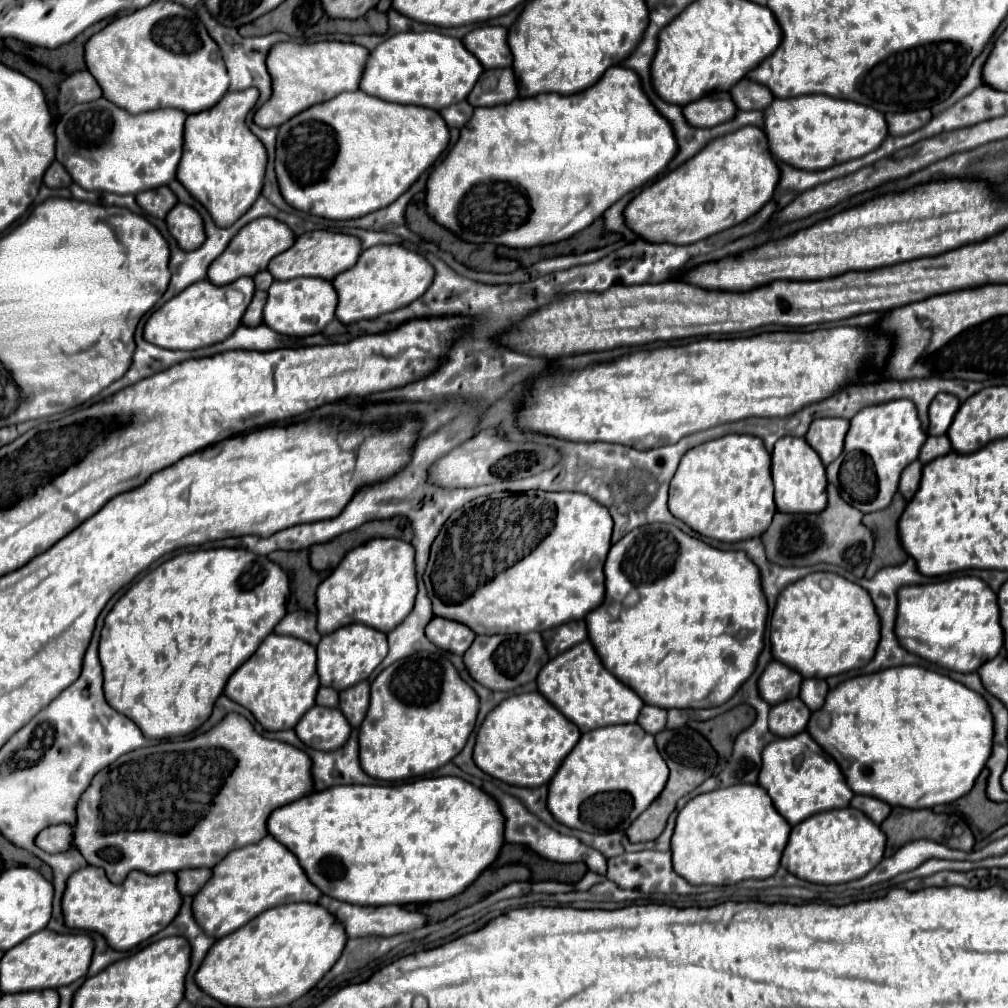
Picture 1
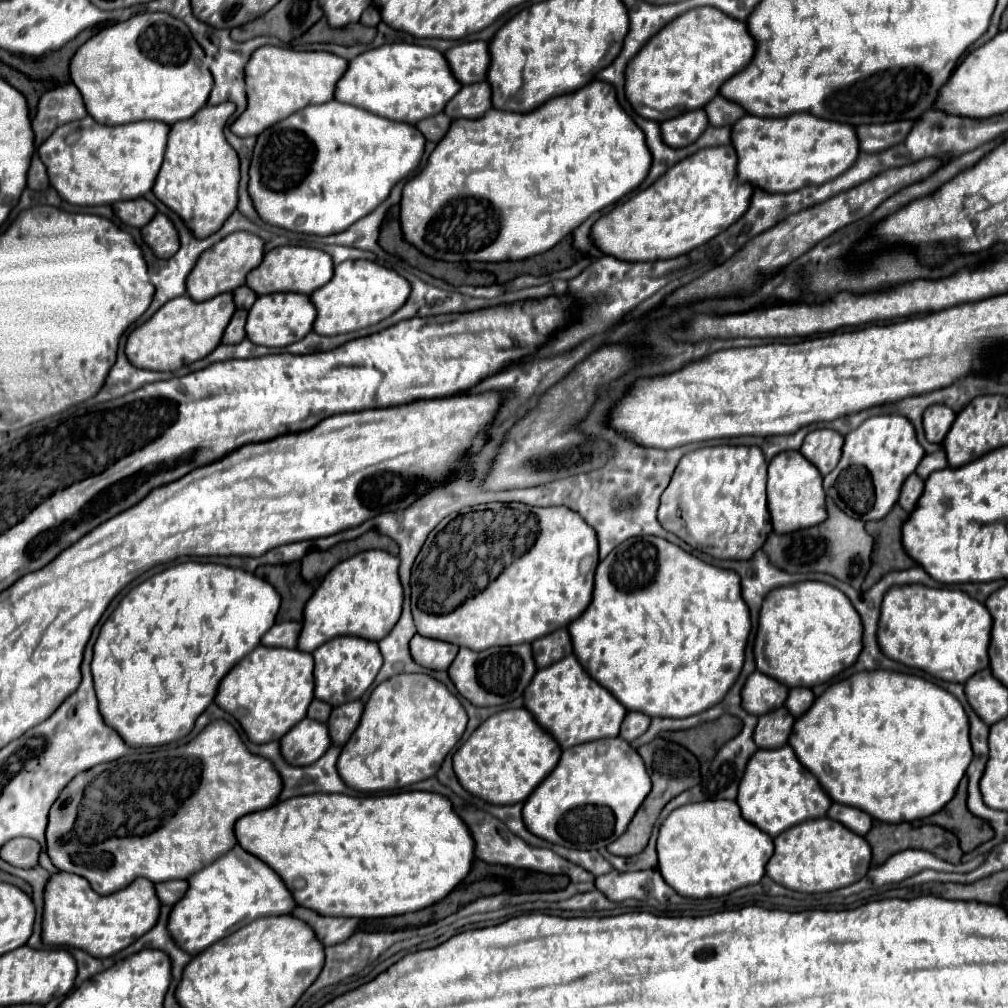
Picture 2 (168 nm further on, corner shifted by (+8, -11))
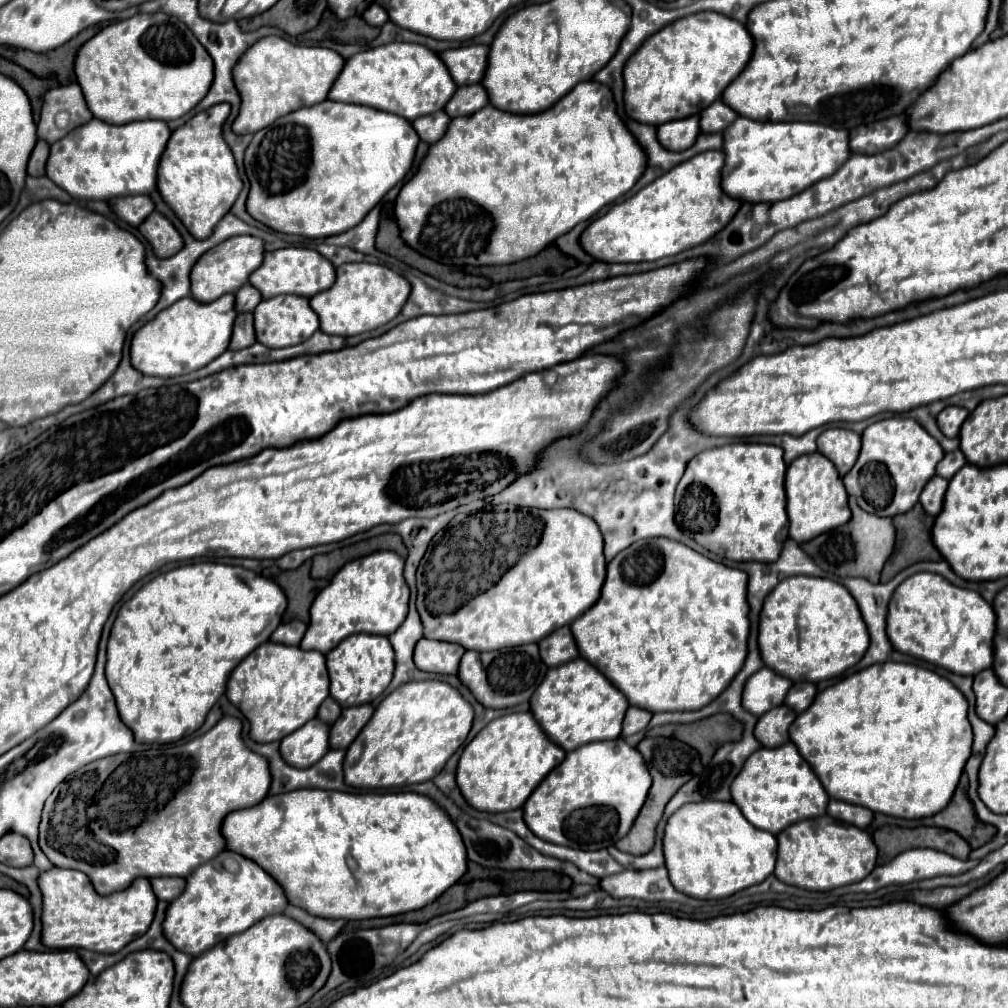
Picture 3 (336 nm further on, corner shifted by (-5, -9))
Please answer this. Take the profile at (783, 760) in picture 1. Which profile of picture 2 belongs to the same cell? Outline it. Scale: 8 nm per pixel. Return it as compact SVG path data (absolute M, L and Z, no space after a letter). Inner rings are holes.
M784 745L780 749L758 749L750 757L746 773L740 781L736 803L740 805L744 819L776 837L782 831L808 819L826 817L832 801L822 791L822 785L814 779L814 775L810 775L810 771L802 767L792 747Z

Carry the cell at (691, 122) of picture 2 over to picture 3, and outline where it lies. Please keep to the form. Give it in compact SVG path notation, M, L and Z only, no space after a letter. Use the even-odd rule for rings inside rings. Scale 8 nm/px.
M695 115L695 117L683 119L683 121L669 121L667 125L659 125L657 141L667 151L683 151L695 143L699 133L701 133L699 117Z

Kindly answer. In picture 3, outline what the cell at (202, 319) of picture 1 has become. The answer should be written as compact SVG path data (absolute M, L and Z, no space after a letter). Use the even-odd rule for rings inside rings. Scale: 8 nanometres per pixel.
M231 293L211 303L199 303L193 297L179 299L133 335L131 365L135 365L135 369L139 369L141 373L147 373L149 377L157 375L169 379L193 373L211 363L227 349L235 317L235 297Z

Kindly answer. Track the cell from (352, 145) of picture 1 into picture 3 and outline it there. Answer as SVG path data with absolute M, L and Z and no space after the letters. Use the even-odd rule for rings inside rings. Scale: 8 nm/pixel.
M323 101L311 107L303 107L297 111L291 111L283 117L279 117L273 125L263 127L261 131L257 131L251 139L251 143L245 149L243 155L243 167L245 167L245 175L249 179L249 195L247 195L247 213L257 219L259 223L271 227L273 231L279 233L287 233L287 235L301 235L301 237L309 237L309 239L319 239L319 237L329 237L329 235L337 235L343 233L351 227L355 227L357 223L361 223L361 219L371 211L371 207L381 201L381 197L397 183L405 177L405 173L409 171L413 157L415 157L415 147L419 143L419 137L415 133L415 129L411 127L411 123L399 115L393 113L385 113L373 107L365 107L365 105L349 105L349 103L335 103L335 101Z

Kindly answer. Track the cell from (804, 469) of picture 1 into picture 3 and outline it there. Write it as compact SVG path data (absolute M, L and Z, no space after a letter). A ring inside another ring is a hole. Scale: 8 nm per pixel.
M821 453L801 455L787 467L785 491L787 491L787 515L791 523L789 537L797 543L811 541L819 533L845 525L851 519L851 509L847 505L847 491L843 479L839 477L835 465Z

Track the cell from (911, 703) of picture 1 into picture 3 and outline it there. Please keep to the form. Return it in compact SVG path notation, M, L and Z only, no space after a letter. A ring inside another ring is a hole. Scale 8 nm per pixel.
M887 661L819 691L811 709L791 723L791 741L831 799L863 805L873 813L920 819L939 813L949 803L971 755L973 731L967 721L967 699L953 683L925 667Z

